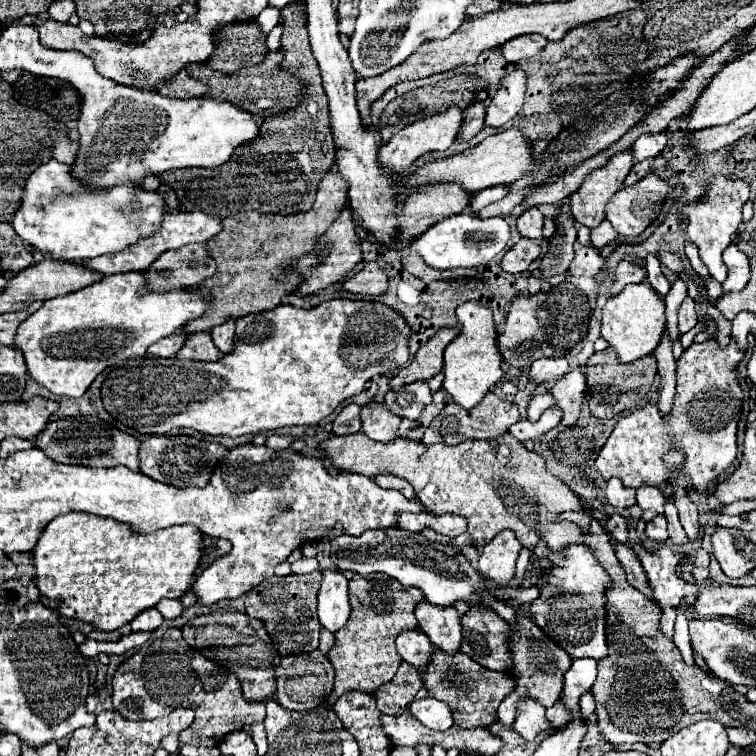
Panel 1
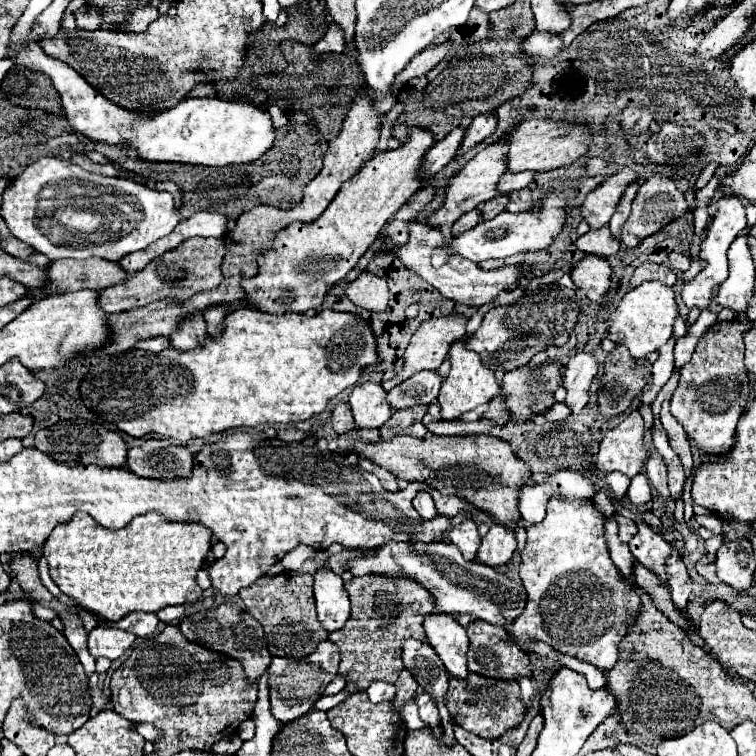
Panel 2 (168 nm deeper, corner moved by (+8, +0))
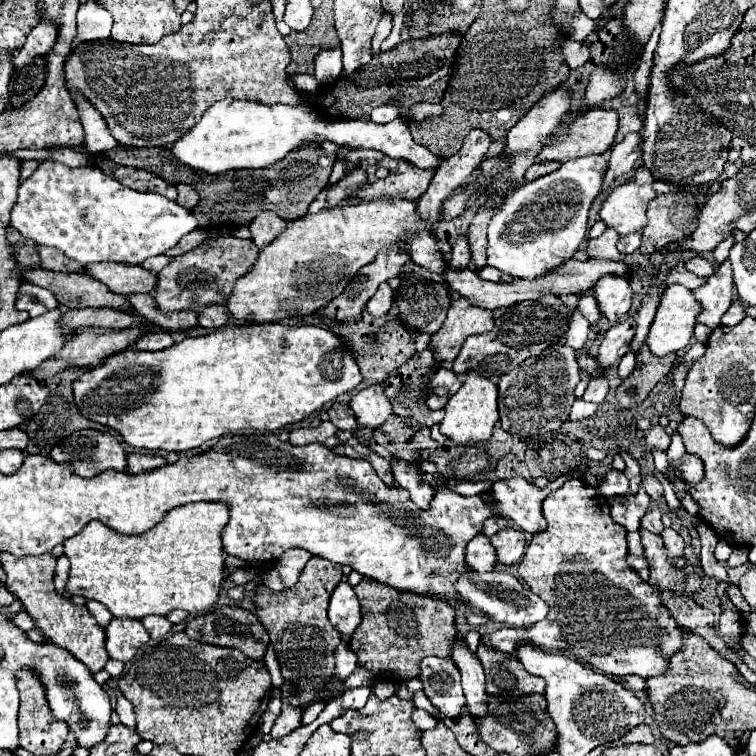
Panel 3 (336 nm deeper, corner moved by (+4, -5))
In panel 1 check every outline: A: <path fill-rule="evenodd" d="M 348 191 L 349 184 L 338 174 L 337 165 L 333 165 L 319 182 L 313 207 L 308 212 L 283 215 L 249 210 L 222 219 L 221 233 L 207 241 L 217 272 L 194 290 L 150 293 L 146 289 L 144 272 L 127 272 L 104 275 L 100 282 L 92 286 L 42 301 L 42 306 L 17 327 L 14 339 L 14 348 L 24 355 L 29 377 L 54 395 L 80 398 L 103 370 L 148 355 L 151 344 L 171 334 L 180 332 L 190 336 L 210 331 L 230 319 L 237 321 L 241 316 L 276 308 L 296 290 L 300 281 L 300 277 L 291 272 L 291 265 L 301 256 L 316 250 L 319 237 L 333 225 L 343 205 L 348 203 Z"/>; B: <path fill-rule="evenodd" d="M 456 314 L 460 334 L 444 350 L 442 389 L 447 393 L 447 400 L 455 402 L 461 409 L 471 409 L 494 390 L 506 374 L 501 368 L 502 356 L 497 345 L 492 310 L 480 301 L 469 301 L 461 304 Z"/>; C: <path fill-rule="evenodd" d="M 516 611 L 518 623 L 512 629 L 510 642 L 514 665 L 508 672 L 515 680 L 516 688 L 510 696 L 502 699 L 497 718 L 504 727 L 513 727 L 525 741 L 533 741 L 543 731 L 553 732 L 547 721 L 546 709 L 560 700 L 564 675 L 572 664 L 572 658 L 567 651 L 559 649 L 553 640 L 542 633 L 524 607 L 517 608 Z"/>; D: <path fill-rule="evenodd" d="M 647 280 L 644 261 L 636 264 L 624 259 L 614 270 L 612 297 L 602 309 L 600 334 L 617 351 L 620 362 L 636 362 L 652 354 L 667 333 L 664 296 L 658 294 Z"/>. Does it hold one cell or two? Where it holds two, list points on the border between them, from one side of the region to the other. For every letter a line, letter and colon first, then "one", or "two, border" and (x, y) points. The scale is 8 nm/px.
A: two, border (193, 290), (204, 296), (209, 304), (206, 310), (188, 321), (180, 331)
B: one
C: two, border (545, 709), (531, 696), (524, 696), (516, 704), (512, 726)
D: two, border (646, 281), (629, 283), (619, 293), (612, 295)

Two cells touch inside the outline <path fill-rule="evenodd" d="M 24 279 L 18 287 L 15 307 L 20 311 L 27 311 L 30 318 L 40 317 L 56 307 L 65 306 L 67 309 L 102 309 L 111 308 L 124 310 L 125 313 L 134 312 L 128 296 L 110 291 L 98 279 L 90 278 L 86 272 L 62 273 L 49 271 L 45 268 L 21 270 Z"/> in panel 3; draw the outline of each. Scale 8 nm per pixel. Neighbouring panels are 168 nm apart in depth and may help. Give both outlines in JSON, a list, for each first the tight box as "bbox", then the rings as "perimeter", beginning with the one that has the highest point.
[{"bbox":[21,268,134,313],"perimeter":[[[45,268],[21,270],[22,278],[28,283],[34,283],[38,287],[44,287],[52,291],[58,300],[60,306],[65,306],[67,309],[102,309],[111,308],[114,310],[124,310],[125,313],[134,312],[131,303],[129,303],[128,296],[117,294],[110,291],[104,283],[98,279],[90,278],[86,272],[83,273],[62,273],[49,271]]]},{"bbox":[15,280,60,318],"perimeter":[[[23,280],[21,286],[18,287],[15,307],[17,310],[27,311],[30,318],[40,317],[40,315],[60,307],[60,300],[52,295],[52,291],[49,289]]]}]

